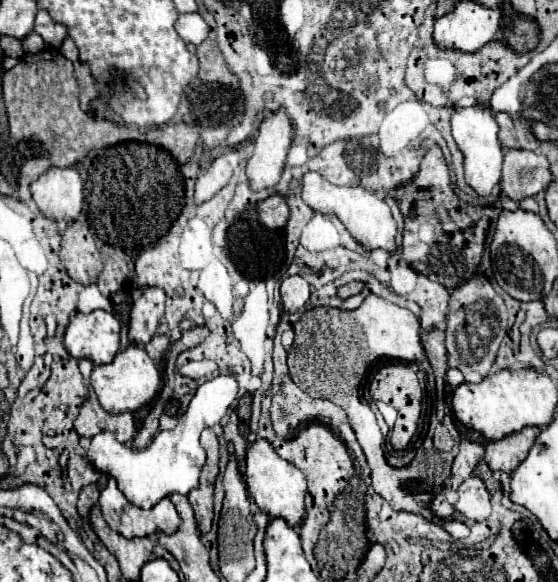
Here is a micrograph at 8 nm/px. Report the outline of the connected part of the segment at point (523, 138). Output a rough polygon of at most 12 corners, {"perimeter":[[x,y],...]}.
{"perimeter":[[494,113],[504,149],[528,149],[542,153],[524,125],[504,113]]}

